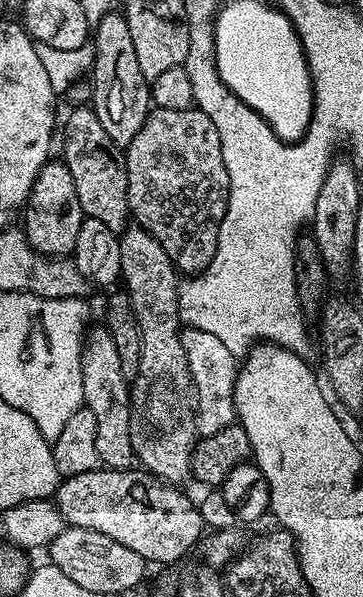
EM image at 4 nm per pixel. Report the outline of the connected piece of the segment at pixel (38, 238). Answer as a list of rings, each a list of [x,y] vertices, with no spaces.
[[[47,160],[46,166],[32,183],[30,200],[24,206],[24,234],[35,252],[49,258],[65,258],[73,254],[76,235],[80,235],[84,214],[80,207],[80,198],[76,195],[76,183],[72,180],[65,160],[54,160]]]

